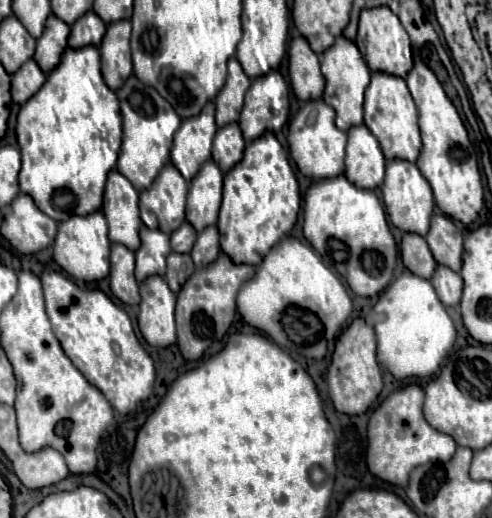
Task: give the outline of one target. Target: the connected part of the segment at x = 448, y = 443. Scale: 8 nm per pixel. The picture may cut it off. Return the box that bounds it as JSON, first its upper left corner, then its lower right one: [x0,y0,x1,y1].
[366,385,456,487]

